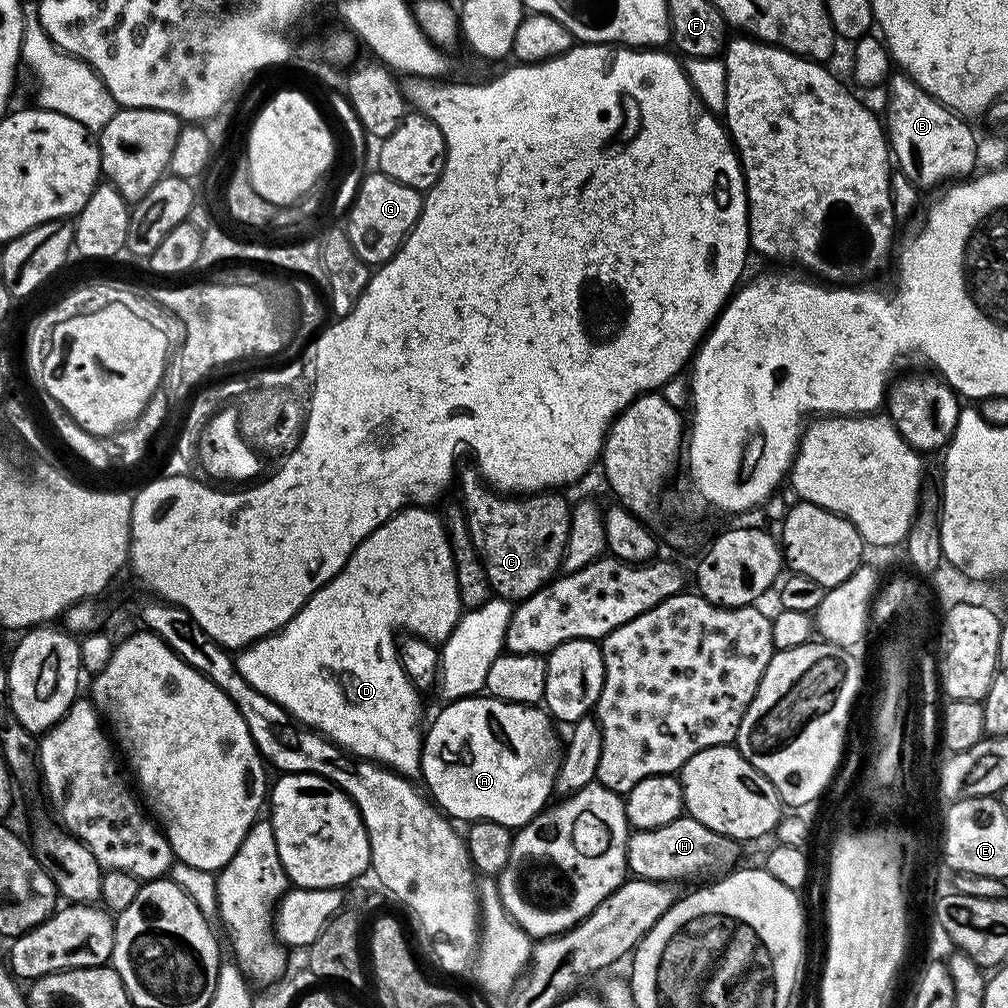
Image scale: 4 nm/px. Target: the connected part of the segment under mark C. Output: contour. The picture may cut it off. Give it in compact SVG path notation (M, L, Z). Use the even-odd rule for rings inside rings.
M476 474L461 478L460 492L468 511L466 529L484 564L491 591L499 599L519 602L551 584L564 563L572 525L573 505L560 496L564 494L549 490L509 498L493 490Z

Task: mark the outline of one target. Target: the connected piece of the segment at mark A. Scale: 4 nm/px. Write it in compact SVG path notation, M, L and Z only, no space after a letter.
M477 694L466 696L463 700L454 700L443 705L444 709L436 716L436 721L432 725L427 725L426 731L422 736L422 751L420 754L420 776L424 780L423 787L430 793L431 799L437 808L445 816L453 821L471 822L474 820L489 820L498 822L502 826L513 830L521 828L524 824L529 824L540 812L543 812L546 805L553 799L556 787L556 772L560 768L562 759L562 740L556 737L554 721L543 707L531 704L511 704L505 700L499 700L496 696L487 694Z

